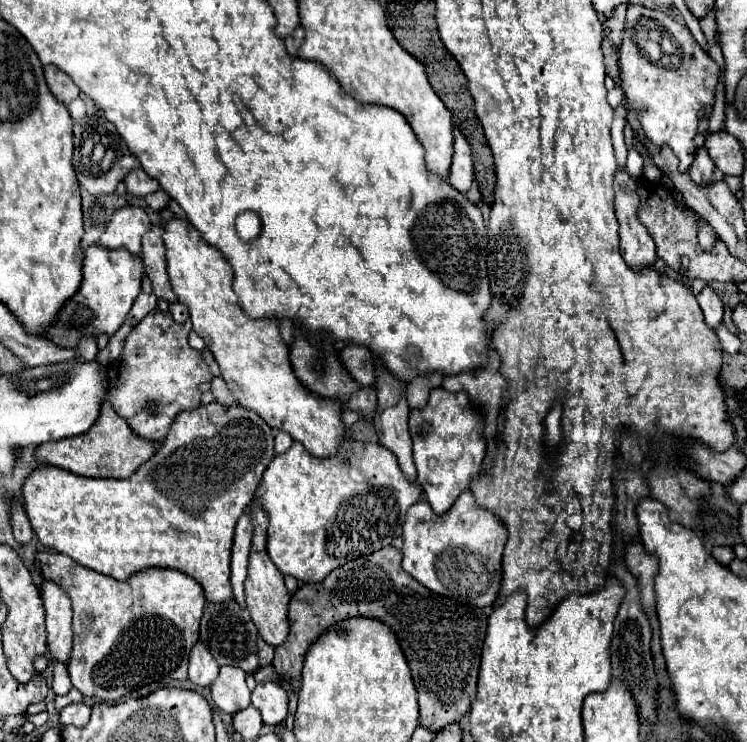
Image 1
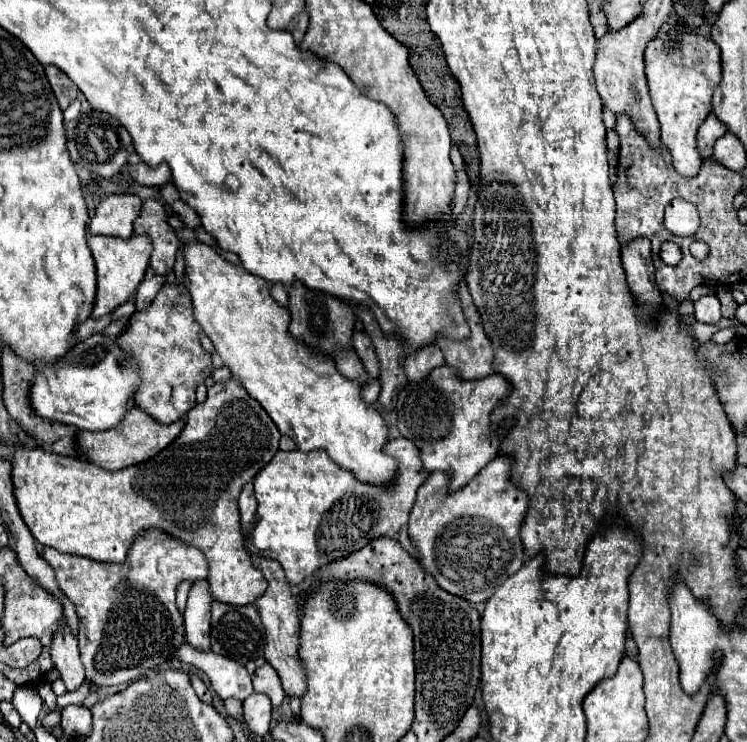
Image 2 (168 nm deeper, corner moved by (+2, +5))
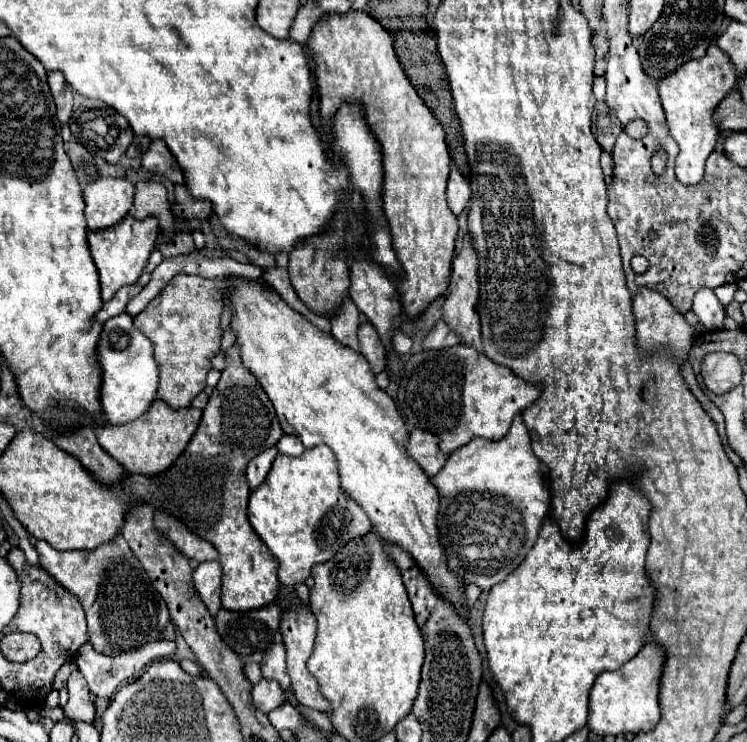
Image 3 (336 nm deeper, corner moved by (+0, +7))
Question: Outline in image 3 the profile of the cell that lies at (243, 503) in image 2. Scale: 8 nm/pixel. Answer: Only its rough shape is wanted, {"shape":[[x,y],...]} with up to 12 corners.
{"shape":[[277,447],[265,449],[247,465],[251,491],[265,481]]}

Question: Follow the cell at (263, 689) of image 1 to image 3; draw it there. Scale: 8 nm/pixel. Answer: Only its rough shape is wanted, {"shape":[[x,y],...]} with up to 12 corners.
{"shape":[[273,643],[261,661],[263,677],[283,689],[287,677],[283,643]]}

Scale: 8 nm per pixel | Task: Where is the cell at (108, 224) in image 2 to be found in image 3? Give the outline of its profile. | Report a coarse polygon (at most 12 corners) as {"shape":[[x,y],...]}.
{"shape":[[123,177],[85,185],[89,229],[129,215],[135,185]]}

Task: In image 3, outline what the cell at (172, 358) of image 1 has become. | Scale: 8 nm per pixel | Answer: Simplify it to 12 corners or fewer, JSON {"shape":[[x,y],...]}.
{"shape":[[177,275],[133,321],[189,407],[221,347],[231,279]]}

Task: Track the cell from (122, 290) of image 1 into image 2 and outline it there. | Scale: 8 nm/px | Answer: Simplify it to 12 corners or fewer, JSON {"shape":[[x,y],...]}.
{"shape":[[87,237],[97,269],[91,317],[133,299],[147,237]]}

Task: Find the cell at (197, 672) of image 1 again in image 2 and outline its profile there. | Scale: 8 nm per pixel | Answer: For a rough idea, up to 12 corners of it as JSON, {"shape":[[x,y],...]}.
{"shape":[[193,583],[185,607],[187,643],[209,651],[213,597]]}

